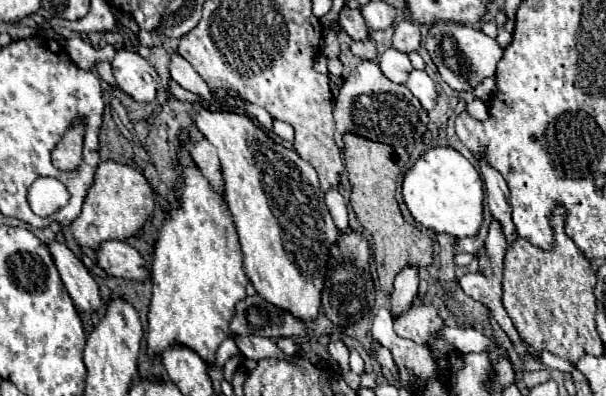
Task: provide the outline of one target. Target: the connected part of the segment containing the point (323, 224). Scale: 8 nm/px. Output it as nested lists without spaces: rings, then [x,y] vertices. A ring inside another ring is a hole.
[[[203,108],[195,116],[195,124],[205,134],[205,138],[219,150],[225,202],[233,216],[243,248],[243,268],[257,294],[305,324],[315,322],[321,308],[321,292],[327,272],[329,250],[333,244],[337,244],[339,238],[339,230],[333,224],[333,218],[325,206],[315,168],[305,162],[295,150],[287,150],[285,146],[275,144],[259,126],[255,126],[243,114]]]

